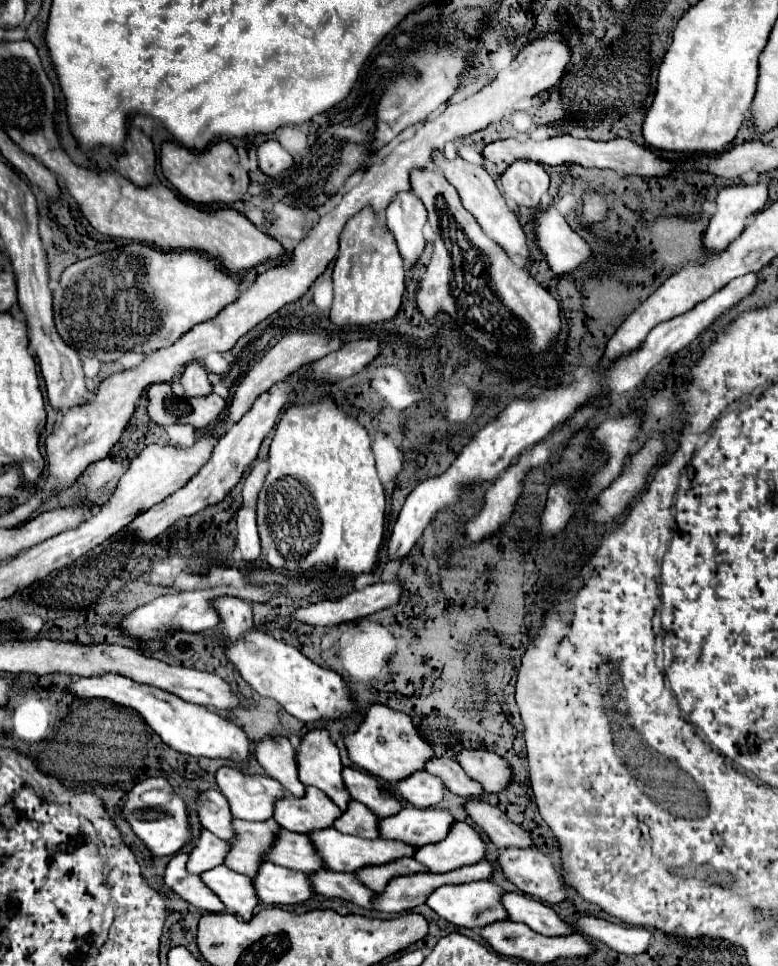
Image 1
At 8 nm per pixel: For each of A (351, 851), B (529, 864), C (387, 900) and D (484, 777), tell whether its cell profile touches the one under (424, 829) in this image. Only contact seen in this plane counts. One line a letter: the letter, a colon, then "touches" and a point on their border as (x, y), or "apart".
A: touches (399, 841)
B: apart
C: apart
D: apart

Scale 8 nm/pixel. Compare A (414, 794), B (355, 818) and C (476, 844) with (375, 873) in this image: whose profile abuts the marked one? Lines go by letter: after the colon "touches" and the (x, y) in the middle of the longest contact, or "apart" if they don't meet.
A: apart
B: apart
C: touches (419, 863)

